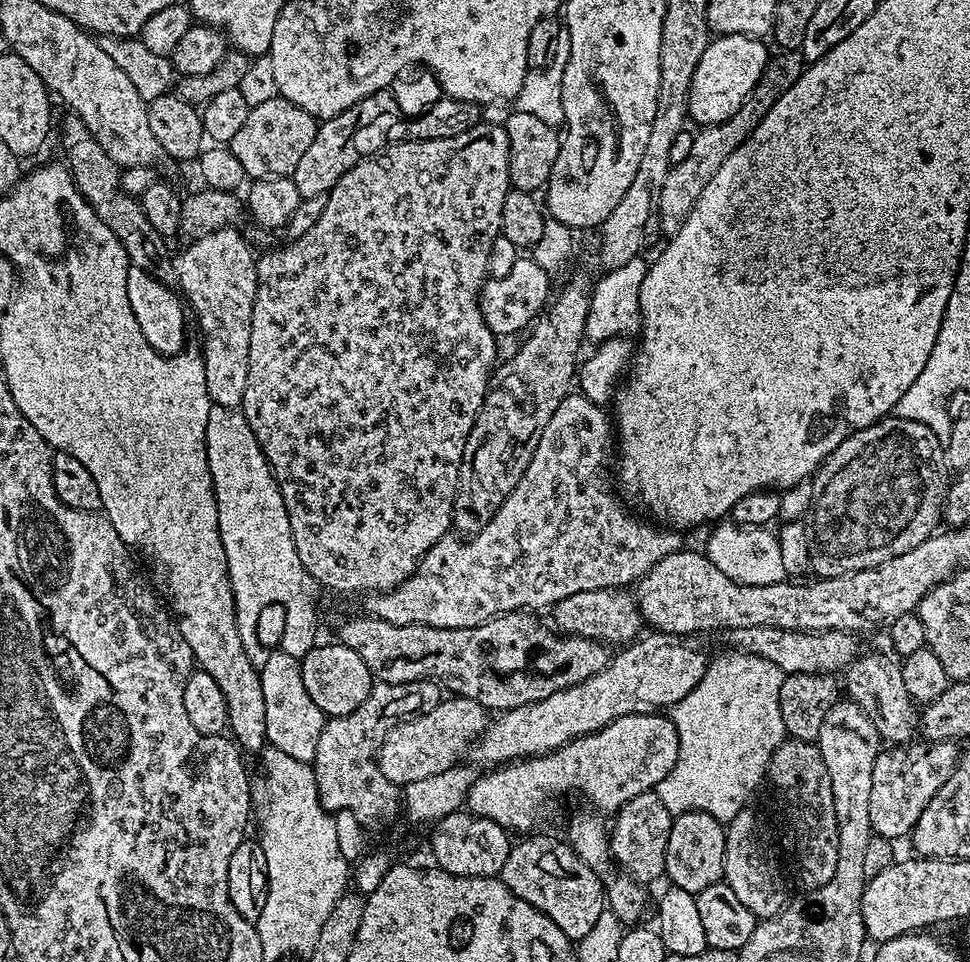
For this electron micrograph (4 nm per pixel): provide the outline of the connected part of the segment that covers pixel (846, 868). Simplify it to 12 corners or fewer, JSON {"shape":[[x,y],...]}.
{"shape":[[841,698],[818,747],[834,790],[836,888],[860,888],[882,739]]}

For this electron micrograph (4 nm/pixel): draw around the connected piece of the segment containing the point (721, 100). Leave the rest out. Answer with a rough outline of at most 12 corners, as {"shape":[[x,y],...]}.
{"shape":[[717,35],[690,82],[697,125],[726,122],[758,86],[759,36]]}

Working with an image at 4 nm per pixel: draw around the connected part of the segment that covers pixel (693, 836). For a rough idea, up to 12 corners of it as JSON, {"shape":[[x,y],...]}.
{"shape":[[705,812],[673,819],[667,879],[697,894],[724,880],[726,828]]}

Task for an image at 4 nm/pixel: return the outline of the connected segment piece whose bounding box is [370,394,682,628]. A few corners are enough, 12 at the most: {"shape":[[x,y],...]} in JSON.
{"shape":[[562,398],[483,530],[371,615],[482,626],[635,585],[681,533],[620,505],[609,413]]}

